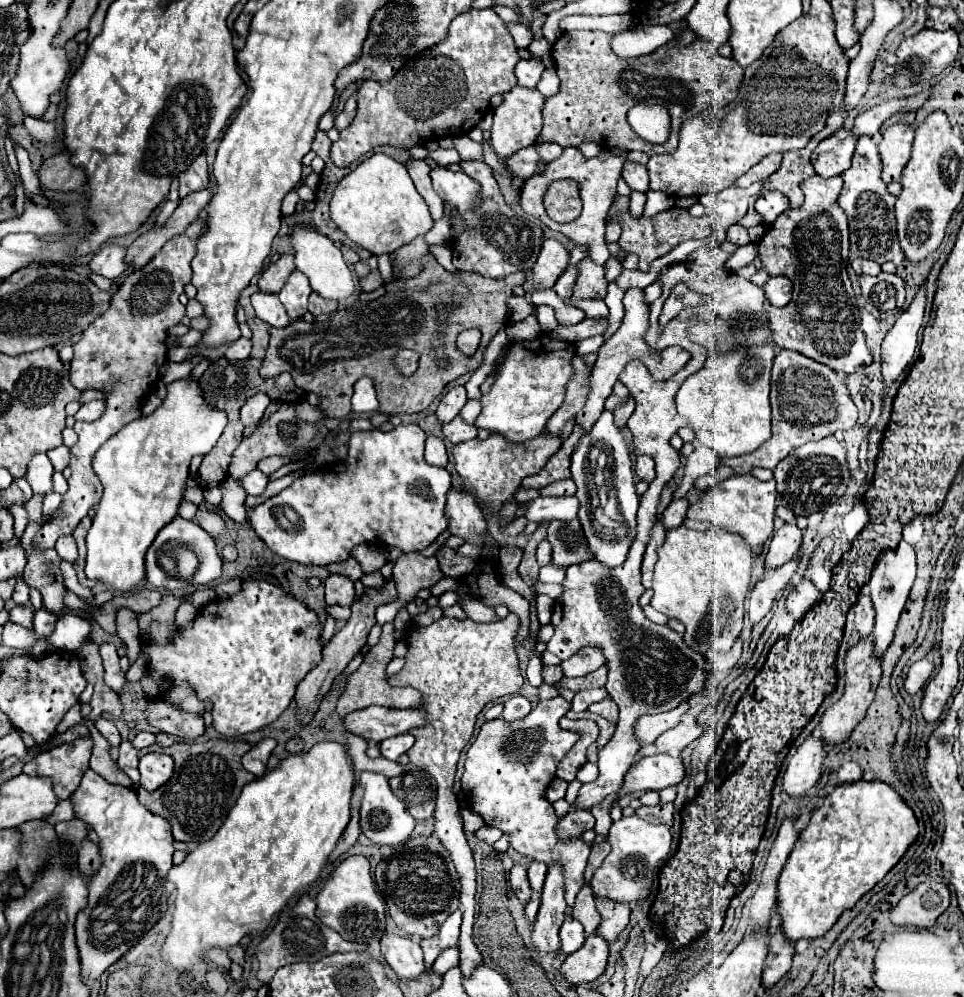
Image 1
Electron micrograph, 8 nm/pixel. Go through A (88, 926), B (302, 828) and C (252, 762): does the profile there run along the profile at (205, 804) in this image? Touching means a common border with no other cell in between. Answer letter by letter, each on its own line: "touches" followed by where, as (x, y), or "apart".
A: touches (155, 813)
B: touches (227, 814)
C: touches (243, 766)

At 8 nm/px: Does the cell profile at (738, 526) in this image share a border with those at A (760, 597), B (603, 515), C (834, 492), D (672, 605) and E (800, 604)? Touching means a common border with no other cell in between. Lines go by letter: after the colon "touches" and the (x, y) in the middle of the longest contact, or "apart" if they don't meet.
A: apart
B: apart
C: touches (775, 489)
D: touches (735, 532)
E: apart

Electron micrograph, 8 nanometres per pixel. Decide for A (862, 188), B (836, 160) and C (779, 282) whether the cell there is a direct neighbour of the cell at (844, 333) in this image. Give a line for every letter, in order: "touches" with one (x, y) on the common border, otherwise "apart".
A: touches (845, 213)
B: touches (827, 177)
C: touches (791, 291)

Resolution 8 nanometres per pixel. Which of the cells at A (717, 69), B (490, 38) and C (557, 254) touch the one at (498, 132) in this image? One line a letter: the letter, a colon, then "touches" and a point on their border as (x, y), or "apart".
A: touches (542, 117)
B: touches (510, 89)
C: apart

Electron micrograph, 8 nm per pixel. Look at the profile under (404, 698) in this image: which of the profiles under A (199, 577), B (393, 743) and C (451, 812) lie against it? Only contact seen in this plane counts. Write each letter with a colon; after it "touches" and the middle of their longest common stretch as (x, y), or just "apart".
A: apart
B: apart
C: touches (408, 686)

